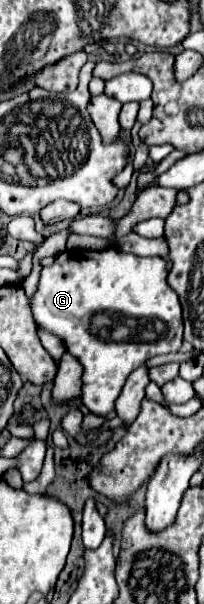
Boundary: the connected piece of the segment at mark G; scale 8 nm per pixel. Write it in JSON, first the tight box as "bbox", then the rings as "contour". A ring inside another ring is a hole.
{"bbox":[33,246,183,416],"contour":[[[115,246],[111,248],[105,248],[105,250],[99,250],[99,252],[91,252],[91,250],[69,250],[69,252],[63,252],[57,256],[55,264],[49,266],[49,268],[43,268],[41,270],[41,278],[39,278],[39,286],[37,286],[37,292],[35,292],[35,298],[33,298],[33,316],[35,316],[35,322],[39,326],[43,326],[45,330],[57,334],[63,342],[65,342],[65,348],[67,352],[71,352],[73,356],[79,358],[79,362],[83,364],[83,404],[97,416],[109,416],[113,412],[113,404],[115,404],[115,398],[119,396],[127,376],[143,366],[143,362],[151,356],[157,356],[157,354],[171,354],[171,352],[179,352],[181,344],[183,344],[183,318],[181,318],[181,304],[179,304],[179,298],[177,294],[173,292],[173,288],[167,284],[167,262],[163,258],[141,258],[141,256],[135,256],[135,254],[127,254],[127,252],[121,252],[117,250]]]}

